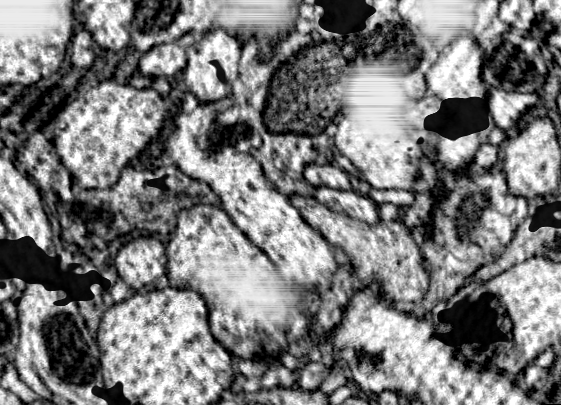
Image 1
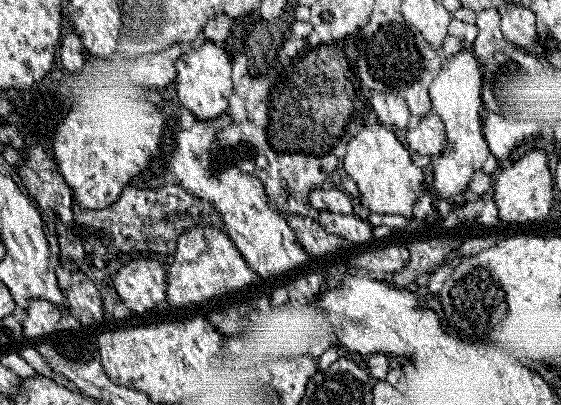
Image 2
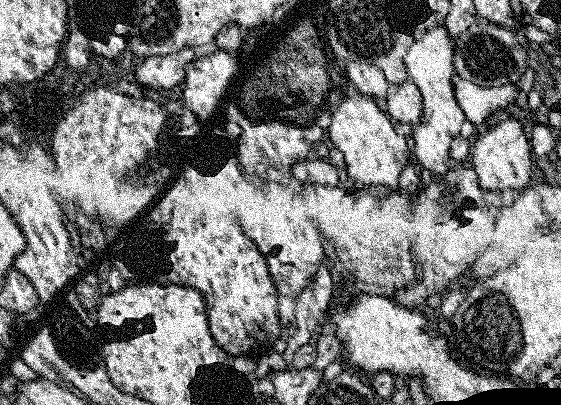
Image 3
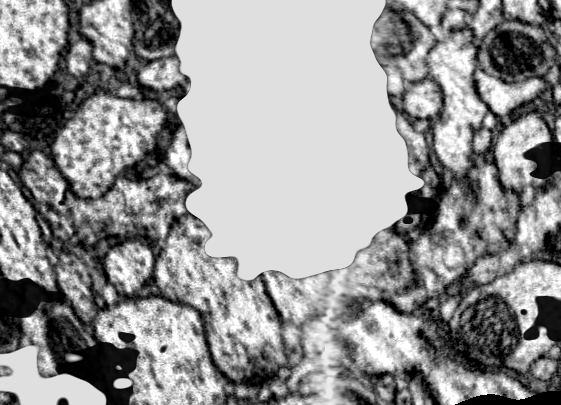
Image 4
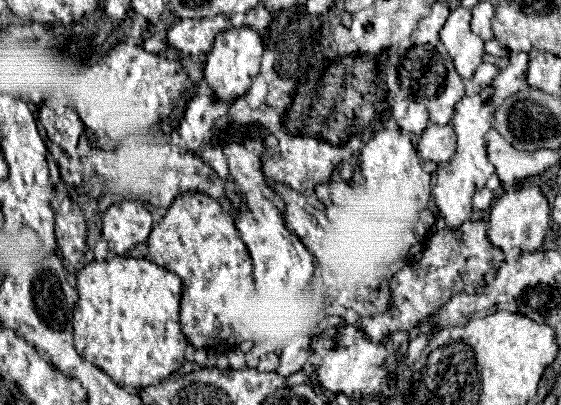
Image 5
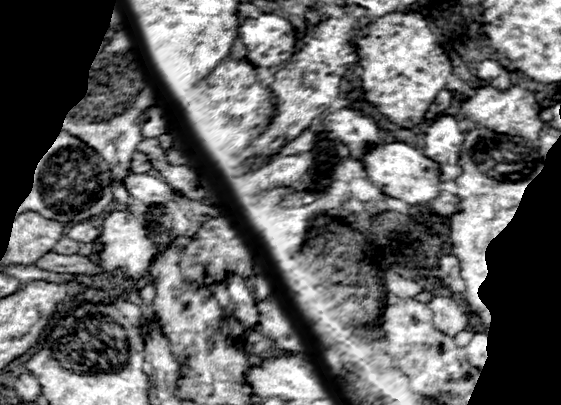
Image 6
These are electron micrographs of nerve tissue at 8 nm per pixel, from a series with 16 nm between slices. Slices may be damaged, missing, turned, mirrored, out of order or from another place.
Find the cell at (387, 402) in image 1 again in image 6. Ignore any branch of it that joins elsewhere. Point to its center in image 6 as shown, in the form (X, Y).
(83, 233)

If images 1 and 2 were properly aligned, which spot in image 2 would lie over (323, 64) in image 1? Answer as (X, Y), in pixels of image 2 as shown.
(324, 68)

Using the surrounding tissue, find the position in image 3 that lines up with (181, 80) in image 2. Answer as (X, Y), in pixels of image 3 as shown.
(189, 83)

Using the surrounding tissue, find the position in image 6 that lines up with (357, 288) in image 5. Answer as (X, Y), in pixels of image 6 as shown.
(211, 249)

